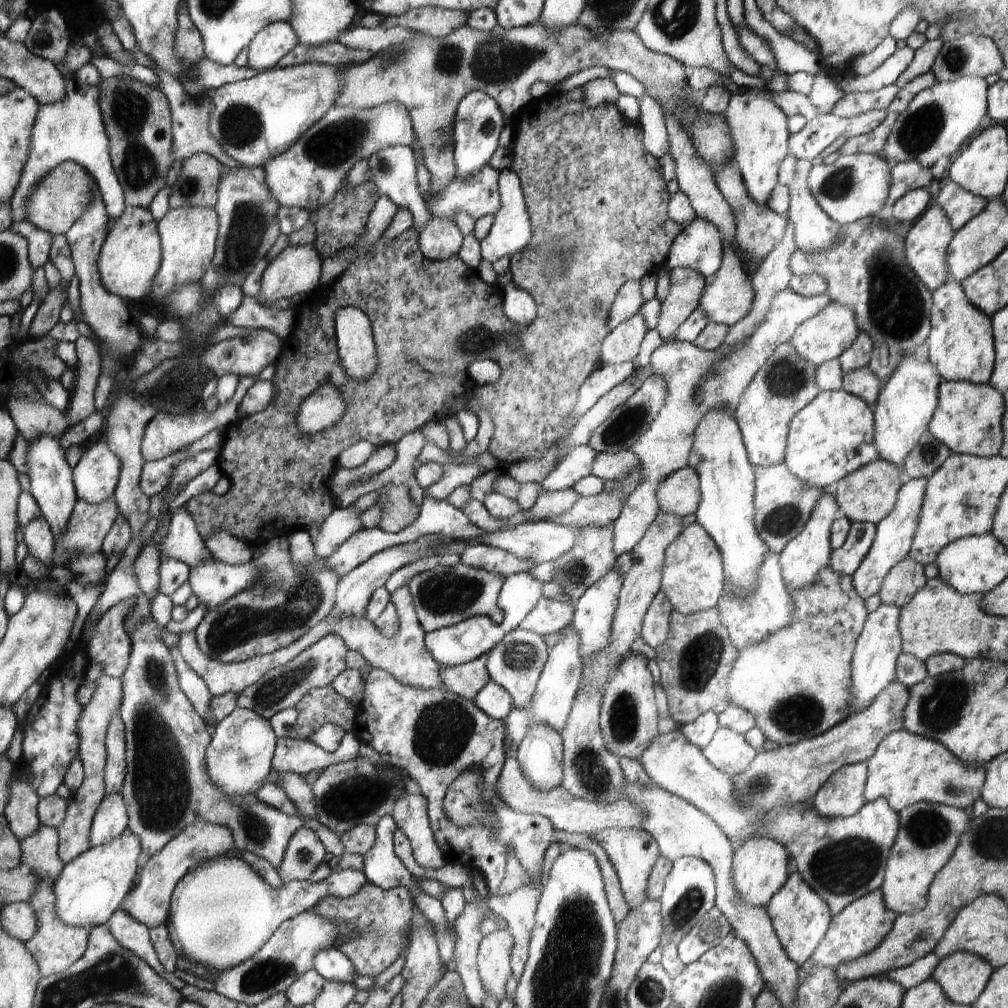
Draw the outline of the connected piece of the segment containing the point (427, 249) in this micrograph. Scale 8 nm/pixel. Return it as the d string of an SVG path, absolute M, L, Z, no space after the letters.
M431 216L420 228L418 242L424 257L430 260L448 260L458 254L463 234L450 219Z

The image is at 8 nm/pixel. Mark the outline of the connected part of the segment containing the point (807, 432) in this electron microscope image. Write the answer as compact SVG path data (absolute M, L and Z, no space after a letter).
M820 391L810 404L796 412L790 421L784 463L796 480L820 490L832 487L845 476L880 459L875 444L875 406L862 397L844 392Z

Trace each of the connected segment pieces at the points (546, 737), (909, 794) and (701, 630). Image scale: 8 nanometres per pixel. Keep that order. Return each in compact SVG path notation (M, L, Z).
M552 725L532 728L515 757L524 778L538 790L550 790L563 782L562 733Z
M906 728L892 732L867 760L866 802L879 798L891 800L891 807L900 812L909 804L922 801L972 808L983 796L987 780L986 764L967 764L939 741L908 732Z
M708 608L691 615L672 610L668 638L655 651L660 684L667 696L665 708L678 726L694 722L708 710L714 710L716 714L727 710L730 706L728 682L739 650L732 644L718 609Z

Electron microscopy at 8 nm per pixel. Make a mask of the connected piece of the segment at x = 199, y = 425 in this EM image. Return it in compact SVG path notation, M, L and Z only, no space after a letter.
M246 376L240 378L240 388L232 402L221 406L216 412L208 412L203 409L201 412L194 412L190 416L180 416L180 414L172 414L162 410L152 420L152 424L148 426L146 438L143 442L143 453L147 462L167 459L169 456L175 455L195 442L198 442L204 436L208 436L208 432L219 430L225 432L229 430L230 424L234 421L238 423L240 419L240 401L244 398L248 389L252 386L252 380Z

